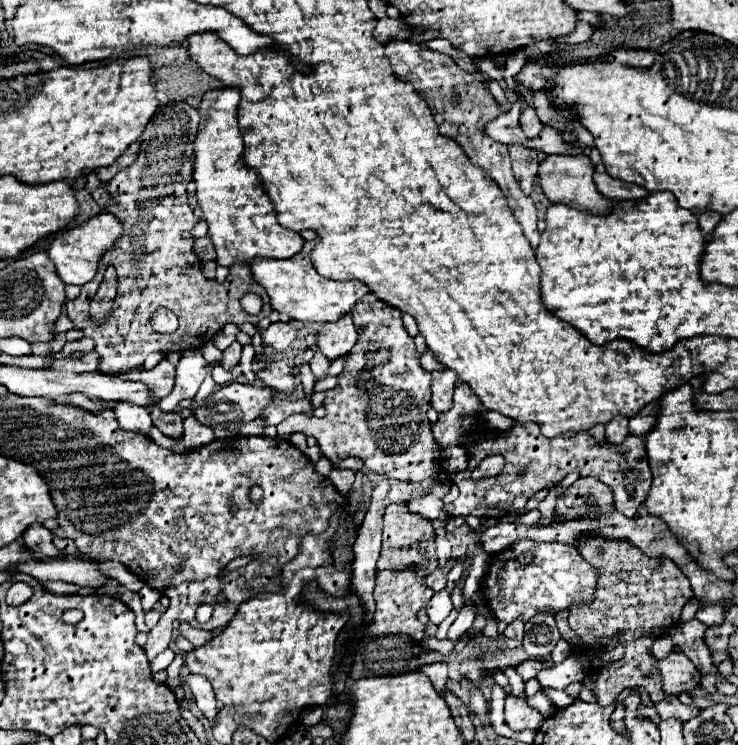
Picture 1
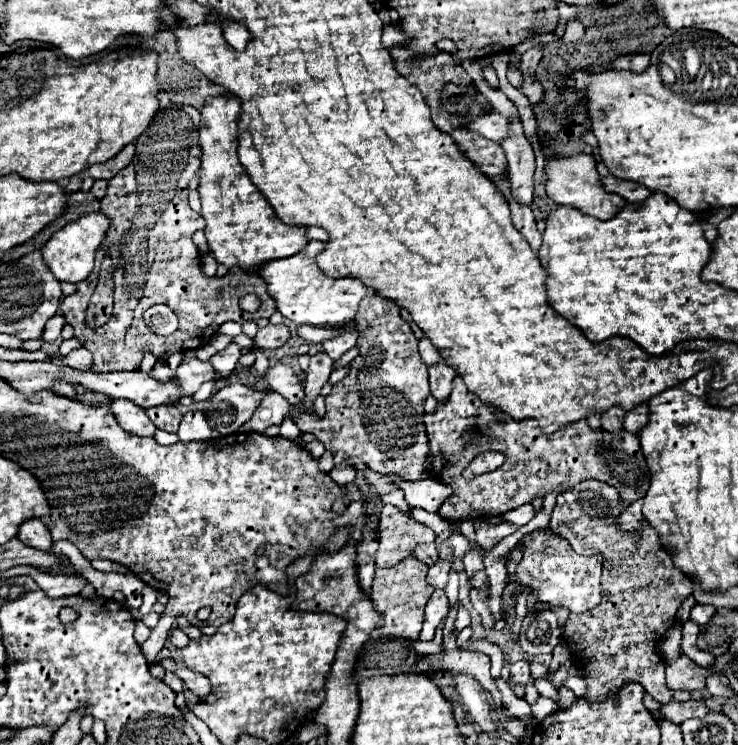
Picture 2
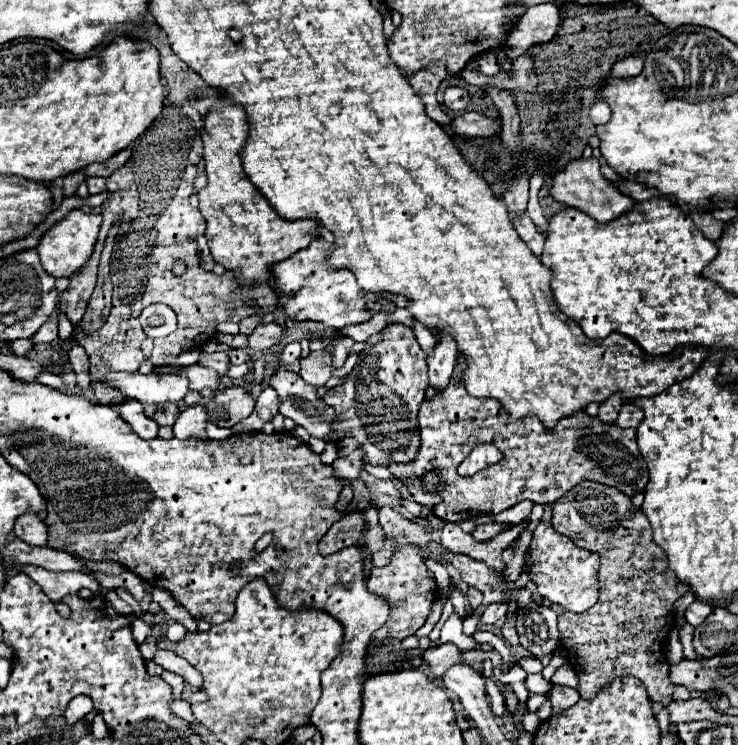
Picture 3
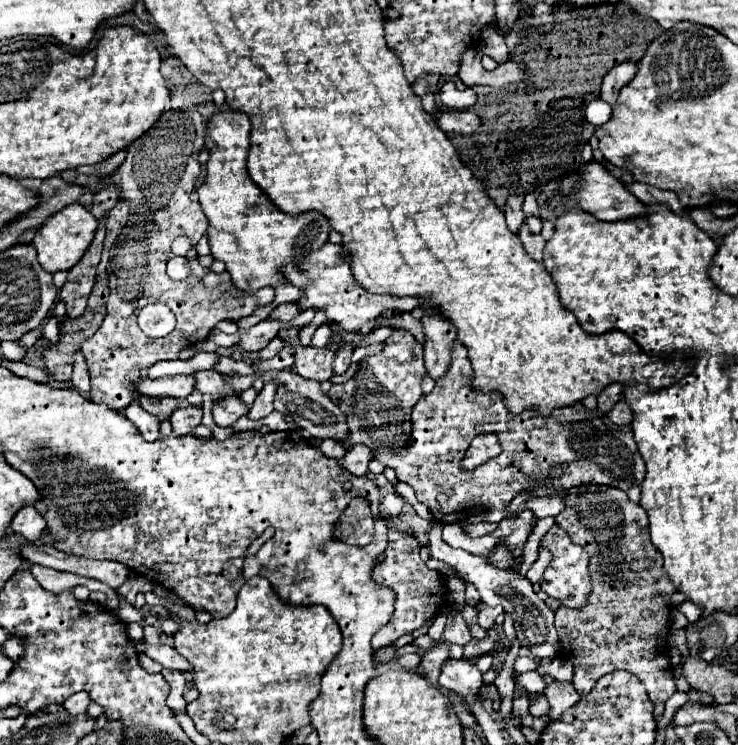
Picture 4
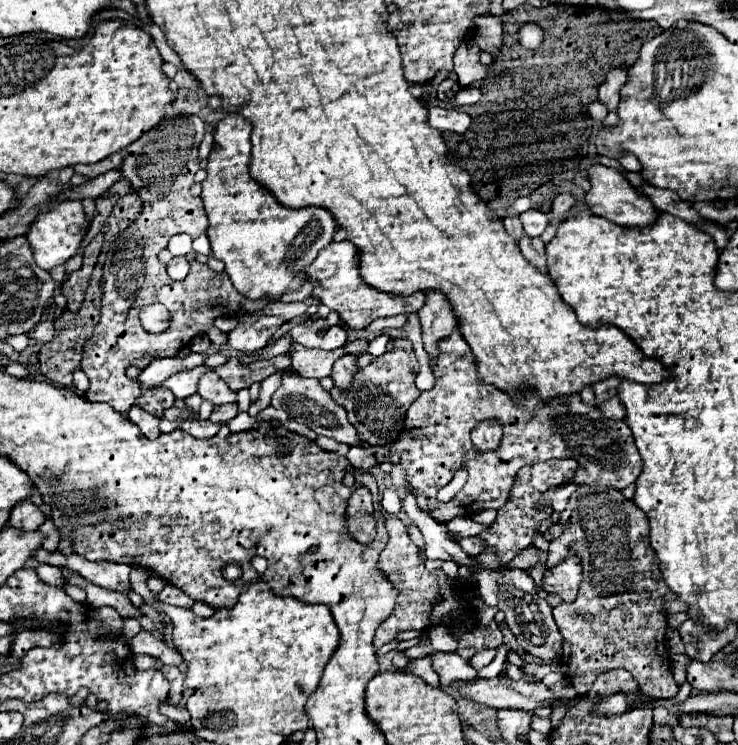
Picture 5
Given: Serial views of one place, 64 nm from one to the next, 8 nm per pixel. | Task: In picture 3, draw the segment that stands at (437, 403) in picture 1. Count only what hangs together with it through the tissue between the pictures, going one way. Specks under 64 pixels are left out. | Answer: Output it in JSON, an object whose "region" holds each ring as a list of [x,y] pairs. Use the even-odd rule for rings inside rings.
{"region":[[[442,336],[442,340],[436,344],[436,350],[426,358],[426,362],[430,386],[434,390],[444,390],[456,366],[456,342],[452,340],[452,336]]]}

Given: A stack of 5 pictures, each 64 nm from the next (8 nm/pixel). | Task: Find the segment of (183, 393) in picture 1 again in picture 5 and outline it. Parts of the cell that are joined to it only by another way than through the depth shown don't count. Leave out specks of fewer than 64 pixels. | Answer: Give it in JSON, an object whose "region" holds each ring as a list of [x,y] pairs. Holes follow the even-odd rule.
{"region":[[[206,372],[200,382],[198,382],[198,394],[212,402],[212,404],[226,404],[226,402],[236,402],[236,392],[232,392],[224,380],[216,372]]]}

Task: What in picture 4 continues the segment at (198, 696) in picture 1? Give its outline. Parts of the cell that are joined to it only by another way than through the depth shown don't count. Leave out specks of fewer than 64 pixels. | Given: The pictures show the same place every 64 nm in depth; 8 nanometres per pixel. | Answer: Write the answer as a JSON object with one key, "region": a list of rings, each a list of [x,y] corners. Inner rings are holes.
{"region":[[[136,642],[138,652],[144,652],[146,656],[150,656],[152,660],[160,662],[164,668],[170,670],[178,670],[178,672],[192,672],[192,666],[170,646],[150,646],[146,642]]]}

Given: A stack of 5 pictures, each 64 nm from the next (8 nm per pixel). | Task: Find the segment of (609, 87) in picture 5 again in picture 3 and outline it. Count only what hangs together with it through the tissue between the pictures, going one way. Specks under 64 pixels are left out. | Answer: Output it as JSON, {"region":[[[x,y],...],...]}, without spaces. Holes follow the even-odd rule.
{"region":[[[628,56],[628,58],[618,60],[618,62],[612,66],[610,76],[628,78],[628,76],[636,76],[638,72],[642,72],[642,68],[644,68],[644,58],[640,58],[640,56]]]}

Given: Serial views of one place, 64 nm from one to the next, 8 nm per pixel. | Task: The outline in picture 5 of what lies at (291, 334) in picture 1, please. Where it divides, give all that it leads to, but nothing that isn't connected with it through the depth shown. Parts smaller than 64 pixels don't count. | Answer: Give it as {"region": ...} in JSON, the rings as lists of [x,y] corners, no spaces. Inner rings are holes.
{"region":[[[262,316],[254,324],[240,324],[236,330],[228,334],[228,346],[252,354],[264,348],[282,324],[284,322],[276,322],[276,316]]]}

